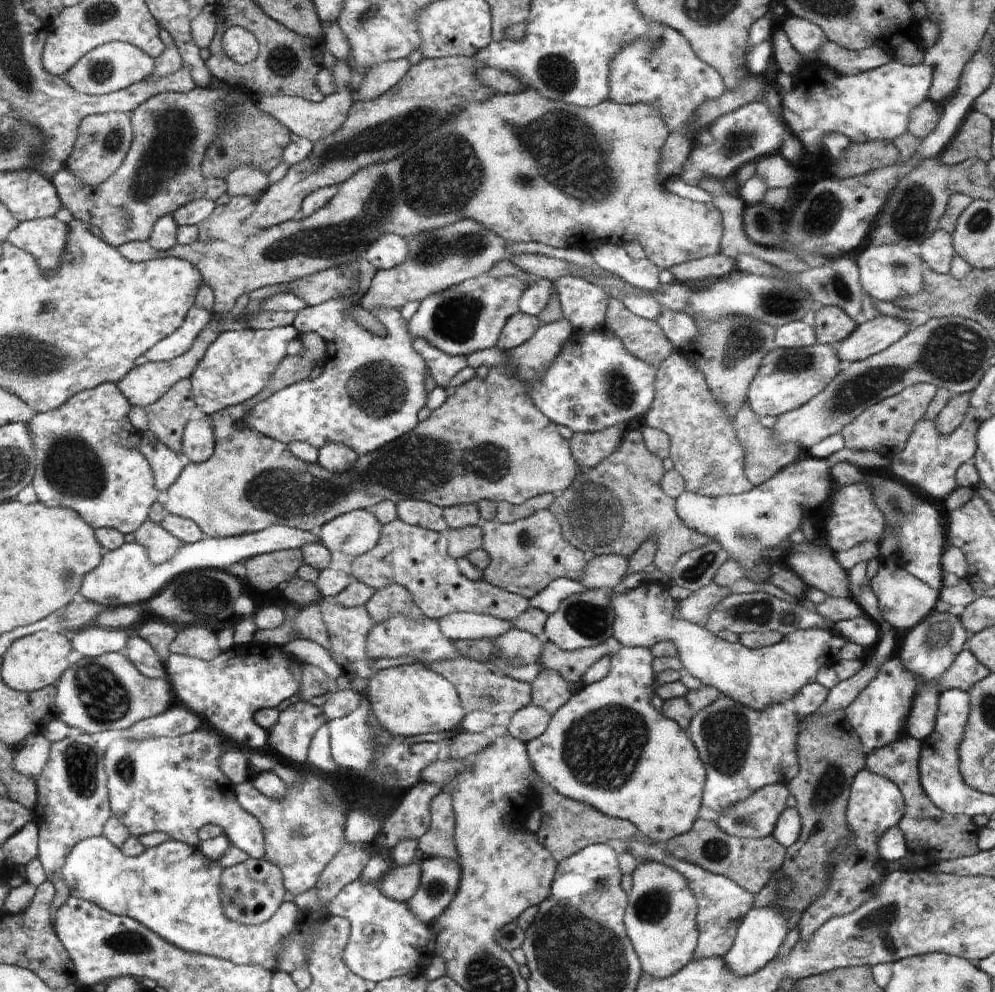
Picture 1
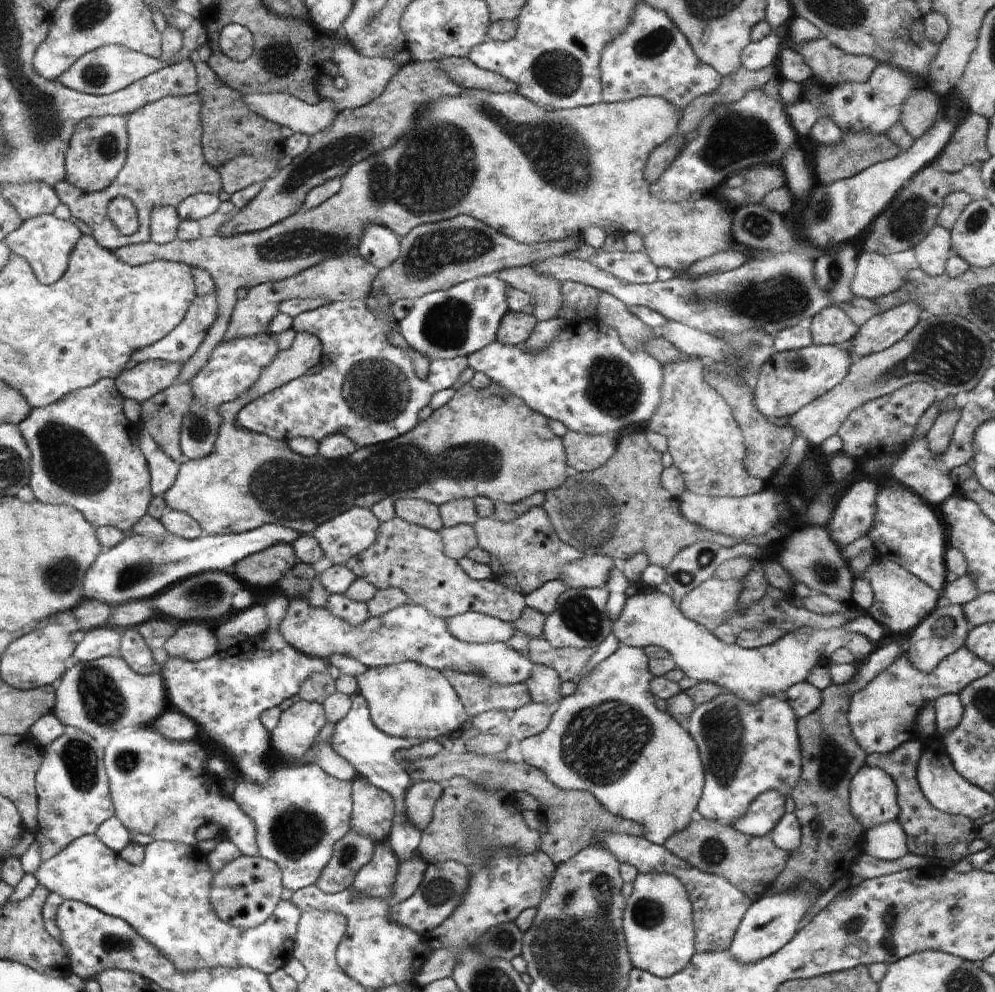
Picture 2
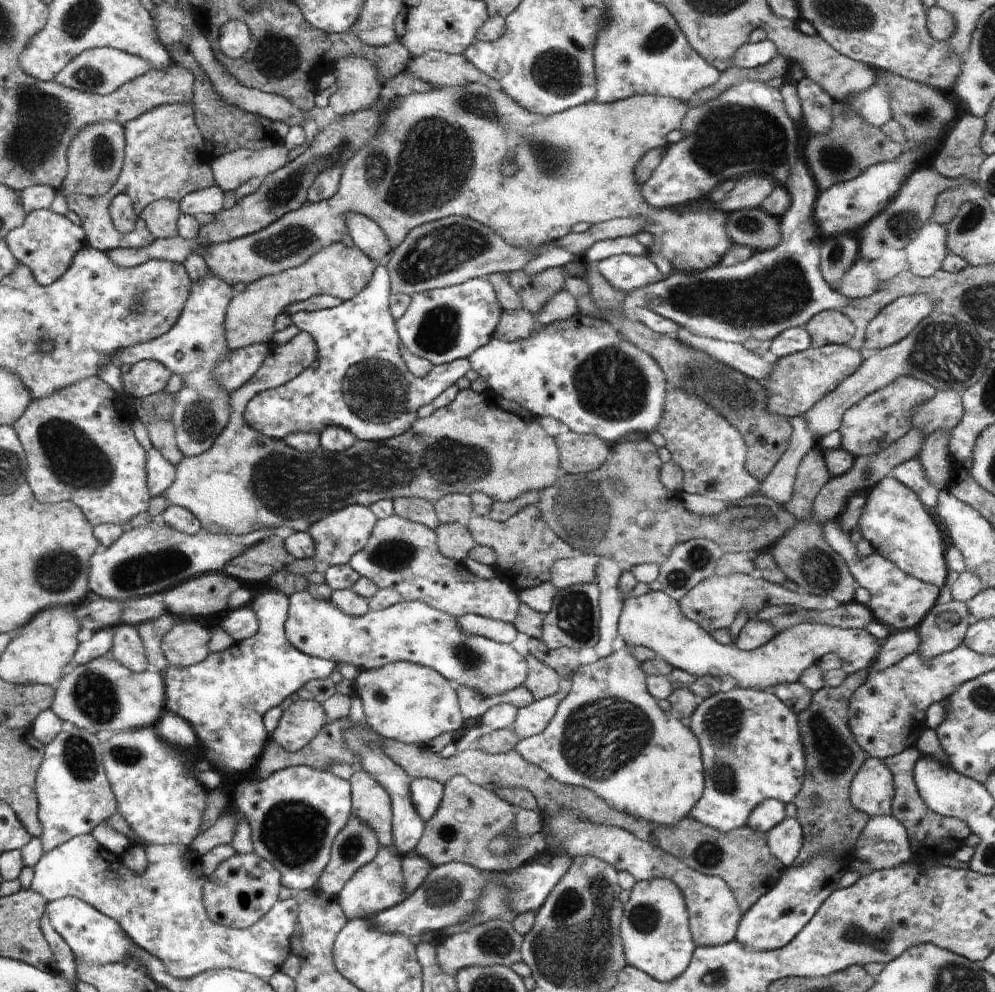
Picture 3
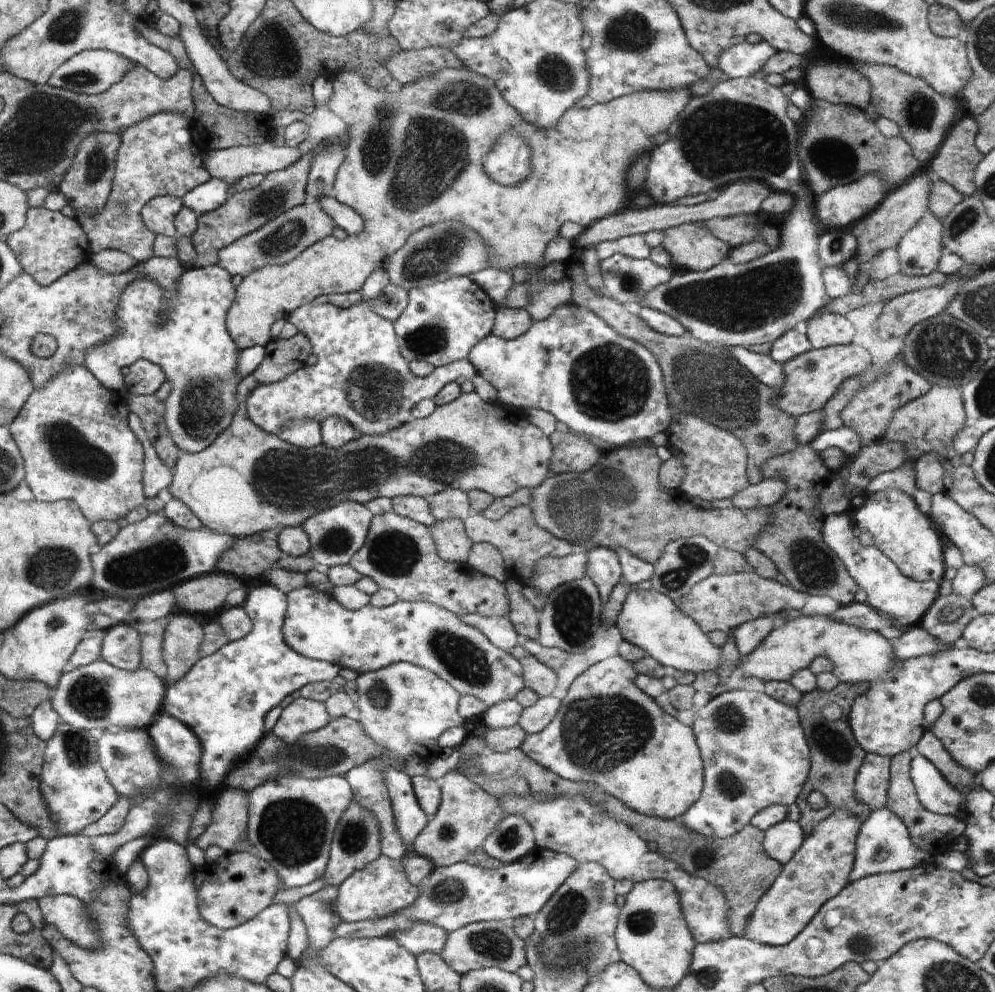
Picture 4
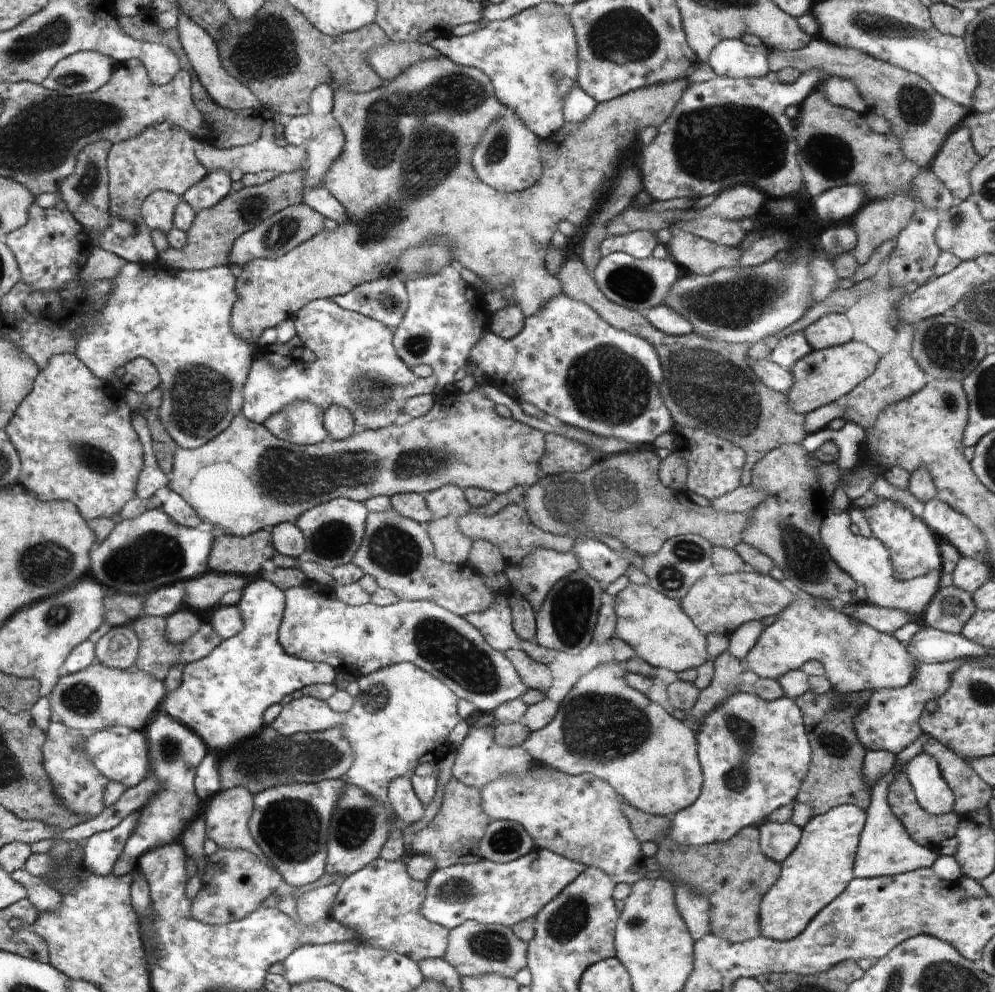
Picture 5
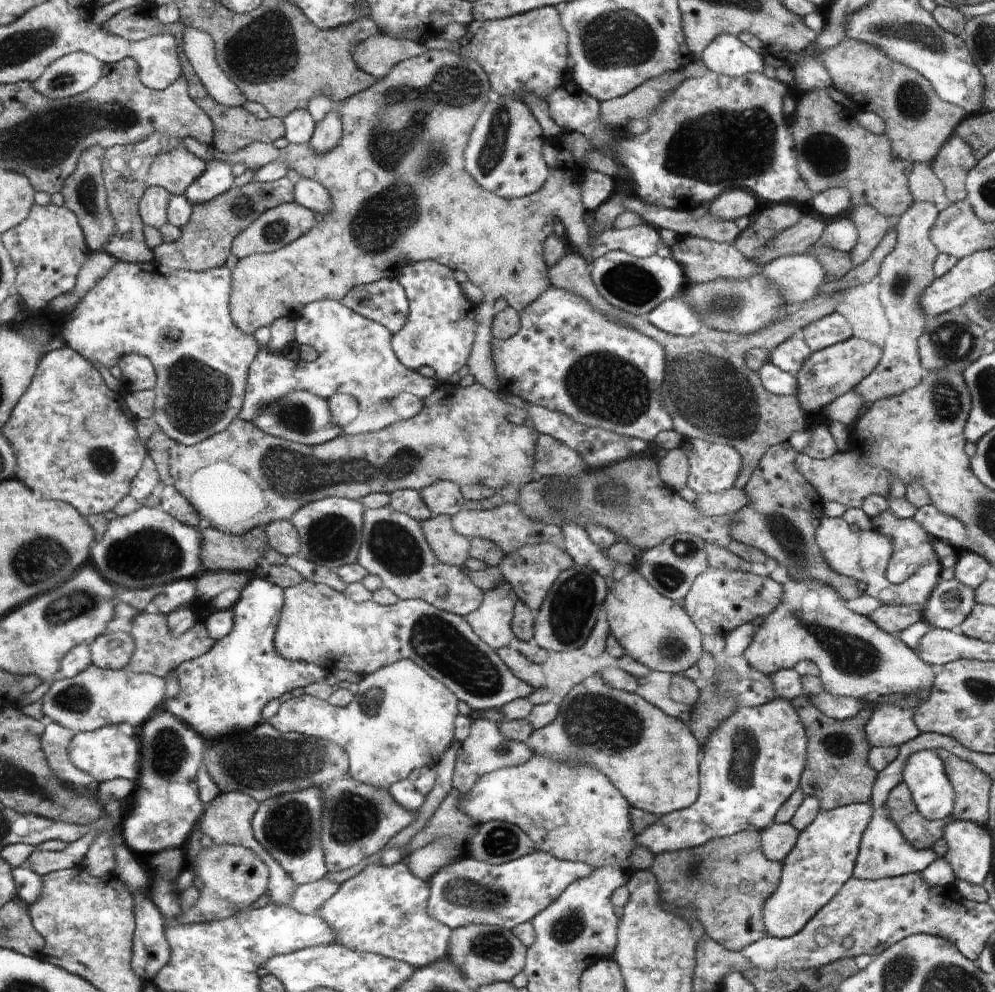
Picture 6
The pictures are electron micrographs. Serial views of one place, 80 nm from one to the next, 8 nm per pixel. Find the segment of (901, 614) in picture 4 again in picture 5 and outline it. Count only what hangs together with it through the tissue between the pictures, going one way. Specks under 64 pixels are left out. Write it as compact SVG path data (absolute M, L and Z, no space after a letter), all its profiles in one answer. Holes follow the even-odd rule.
M849 510L828 511L826 519L822 522L820 534L834 562L864 586L867 602L880 608L905 612L912 616L910 620L921 620L926 607L940 588L941 571L935 570L916 579L897 579L889 550L886 550L886 547L874 536L868 538L850 532Z

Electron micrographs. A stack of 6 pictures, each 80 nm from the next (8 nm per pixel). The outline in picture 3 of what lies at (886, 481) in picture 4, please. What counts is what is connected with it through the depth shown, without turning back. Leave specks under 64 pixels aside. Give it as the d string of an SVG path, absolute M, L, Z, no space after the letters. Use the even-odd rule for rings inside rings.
M919 452L905 463L896 466L892 476L912 490L927 511L933 512L938 507L939 488L927 478L927 471L924 470Z

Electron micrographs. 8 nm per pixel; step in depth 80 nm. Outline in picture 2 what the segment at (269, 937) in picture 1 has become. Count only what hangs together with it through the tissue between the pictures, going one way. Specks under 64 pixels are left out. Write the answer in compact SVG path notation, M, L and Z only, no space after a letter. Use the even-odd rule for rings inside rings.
M96 834L79 838L64 849L58 857L44 862L38 871L38 880L53 893L60 893L66 900L76 899L109 915L114 915L128 922L140 931L140 934L156 945L179 969L198 967L225 966L250 967L270 976L282 969L294 956L295 934L302 918L302 911L292 901L281 900L272 916L260 926L241 929L222 921L210 904L210 886L214 876L207 855L196 846L170 841L152 841L146 846L146 856L139 865L132 864L122 854L110 848Z

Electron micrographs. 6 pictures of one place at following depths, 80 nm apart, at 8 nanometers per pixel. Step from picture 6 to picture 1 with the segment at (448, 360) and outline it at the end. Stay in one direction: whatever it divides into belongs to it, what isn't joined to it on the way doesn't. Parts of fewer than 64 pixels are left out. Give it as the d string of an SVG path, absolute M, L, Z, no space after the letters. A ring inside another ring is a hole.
M488 273L466 279L464 282L424 298L417 313L408 321L409 335L428 339L449 355L467 357L476 351L498 345L504 325L514 314L520 312L518 301L529 288L523 276L494 278Z

